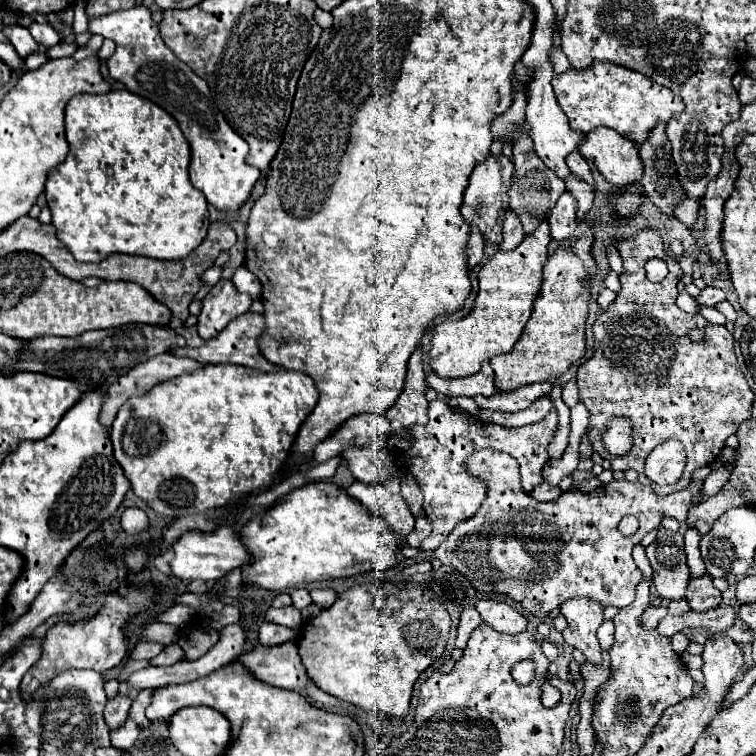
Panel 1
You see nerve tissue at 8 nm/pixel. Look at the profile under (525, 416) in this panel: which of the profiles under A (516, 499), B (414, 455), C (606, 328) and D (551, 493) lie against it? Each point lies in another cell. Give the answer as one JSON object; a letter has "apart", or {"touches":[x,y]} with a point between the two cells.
{"A":"apart","B":{"touches":[513,426]},"C":"apart","D":"apart"}

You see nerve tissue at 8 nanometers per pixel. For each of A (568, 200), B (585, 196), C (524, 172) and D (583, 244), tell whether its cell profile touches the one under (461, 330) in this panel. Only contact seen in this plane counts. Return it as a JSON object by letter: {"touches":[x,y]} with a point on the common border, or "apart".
{"A":{"touches":[549,229]},"B":"apart","C":{"touches":[536,227]},"D":{"touches":[529,316]}}

